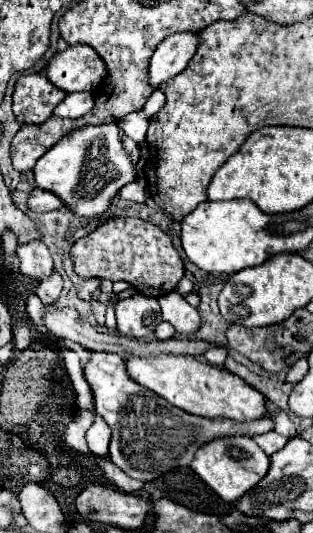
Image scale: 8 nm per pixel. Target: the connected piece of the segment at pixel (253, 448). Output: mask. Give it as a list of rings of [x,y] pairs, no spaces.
[[[224,437],[200,447],[190,467],[224,503],[236,503],[244,493],[248,493],[248,489],[256,487],[256,483],[266,477],[270,457],[256,445],[252,437]]]

